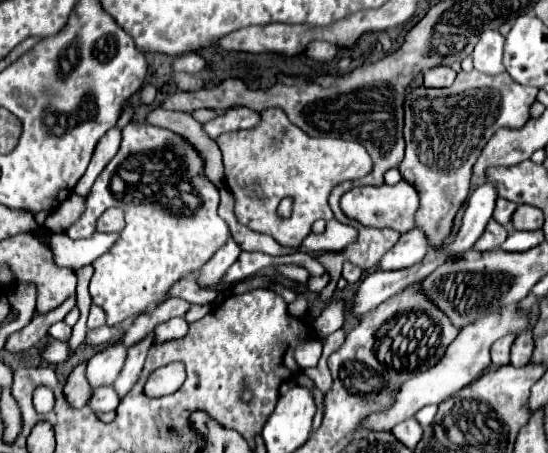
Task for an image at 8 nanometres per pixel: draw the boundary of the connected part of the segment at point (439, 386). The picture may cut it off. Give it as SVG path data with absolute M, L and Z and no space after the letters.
M503 308L499 314L487 314L487 318L479 318L479 322L475 322L471 326L465 326L459 332L459 336L449 344L443 358L435 366L427 368L425 372L421 372L421 374L417 374L409 380L405 380L401 384L401 388L397 390L397 394L395 394L395 402L385 410L369 414L361 422L361 428L369 430L369 432L391 432L395 424L413 418L423 406L441 404L443 400L447 400L449 396L453 396L455 392L459 392L461 388L465 388L467 384L477 380L487 370L487 366L489 366L489 348L497 338L501 338L505 334L511 334L511 332L519 334L519 332L525 330L525 326L527 326L527 314L517 312L515 308L513 310Z

